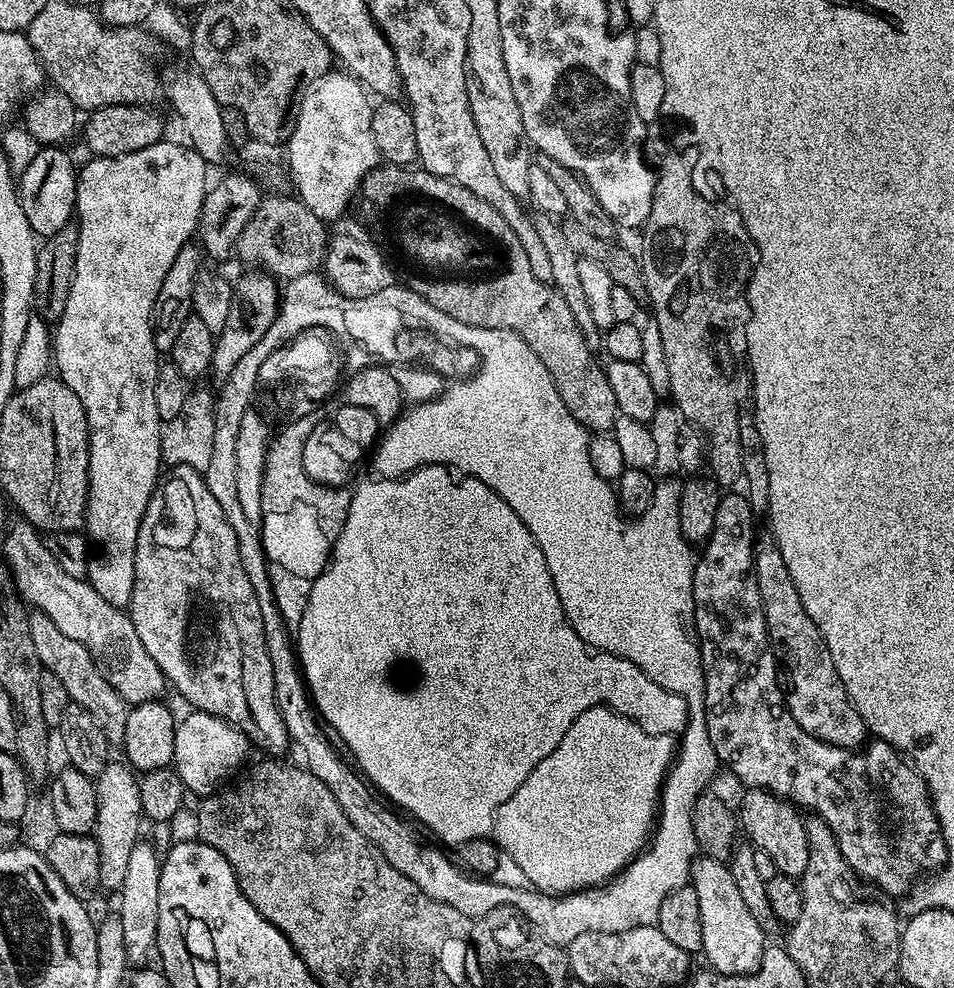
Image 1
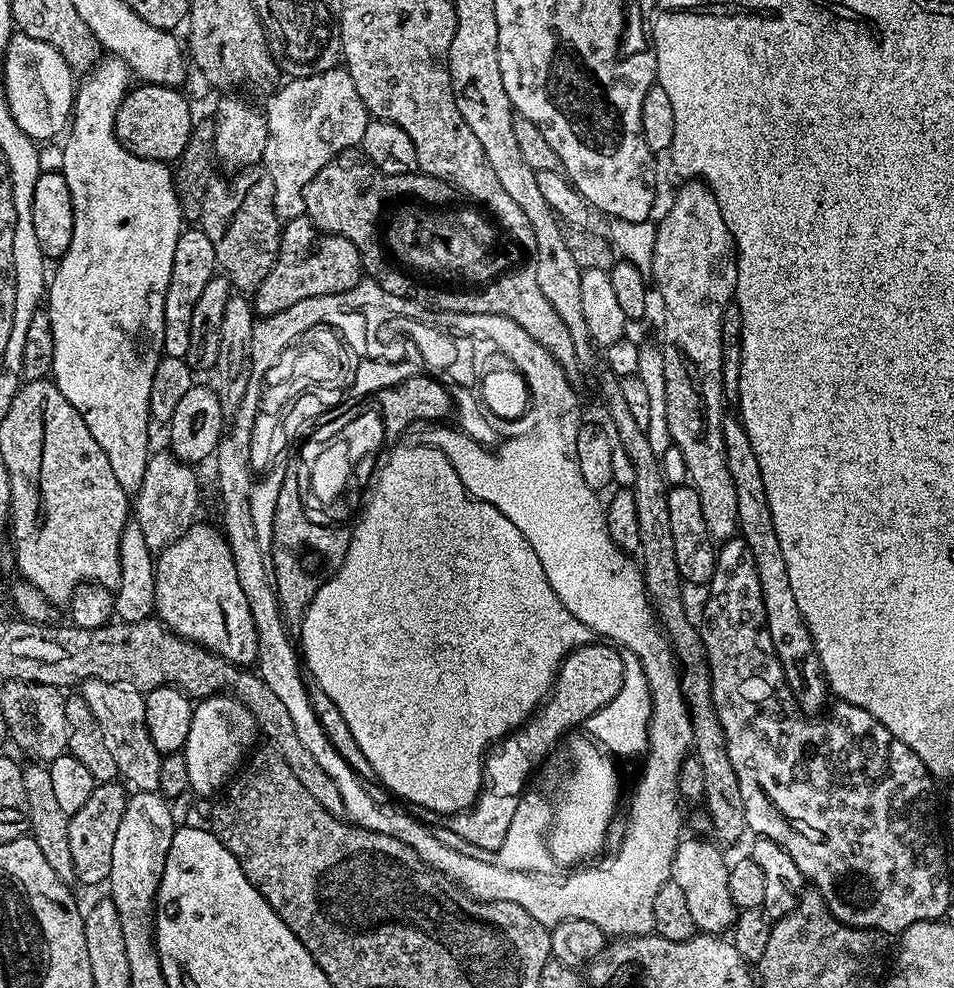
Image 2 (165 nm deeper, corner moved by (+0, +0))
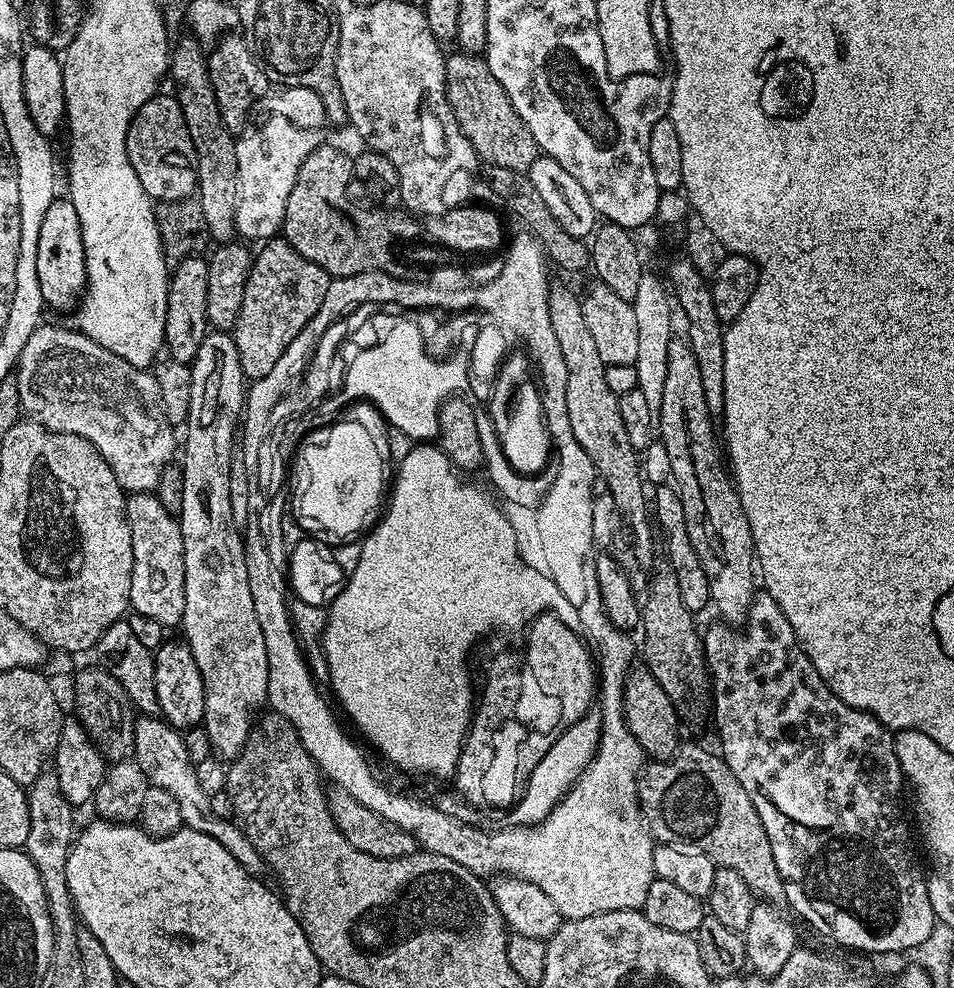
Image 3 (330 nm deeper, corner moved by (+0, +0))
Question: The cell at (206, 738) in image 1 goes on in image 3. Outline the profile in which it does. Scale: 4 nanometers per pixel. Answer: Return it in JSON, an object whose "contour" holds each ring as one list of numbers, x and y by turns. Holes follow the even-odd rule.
{"contour":[[224,330,209,331,208,336,198,346,198,354,192,359,192,381,190,382,190,410,186,421,188,437,182,440,182,456,184,452,184,464,182,463,182,510,178,517,182,538,184,539,184,593,186,594,186,606,180,619,179,627,184,628,182,639,190,646,190,654,194,654,194,662,202,674,204,683,204,719,202,726,210,738,210,746,213,753,222,760,233,760,240,755,244,748,246,738,250,734,254,721,257,719,260,707,265,707,268,699,268,663,266,662,266,642,262,638,262,626,258,626,258,614,254,614,254,598,250,594,250,582,246,574,246,554,244,553,244,537,238,531,238,525,232,518,230,510,230,458,238,444,238,429,242,424,244,414,244,397,246,395,246,381,242,362,238,362,238,346,231,335]]}

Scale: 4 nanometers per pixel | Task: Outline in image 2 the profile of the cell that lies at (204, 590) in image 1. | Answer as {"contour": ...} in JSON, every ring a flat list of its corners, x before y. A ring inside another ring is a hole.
{"contour":[[193,523,188,533,165,548,159,549,155,557,156,566,156,611,161,624,182,638,201,644,223,660,241,666,252,666,258,654,258,632,254,626,254,616,250,614,250,602,242,594,238,582,238,570,234,570,234,558,230,554,227,539,208,524]]}

